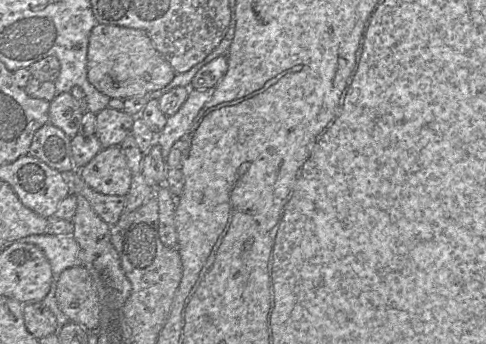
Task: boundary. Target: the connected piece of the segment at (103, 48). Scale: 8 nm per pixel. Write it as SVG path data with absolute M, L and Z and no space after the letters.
M97 24L91 31L87 51L87 79L111 99L144 96L167 86L176 72L140 29Z

